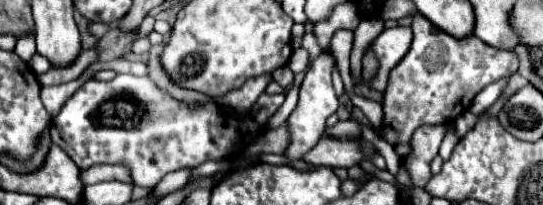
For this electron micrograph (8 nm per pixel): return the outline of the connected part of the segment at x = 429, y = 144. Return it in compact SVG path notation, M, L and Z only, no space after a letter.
M451 122L441 125L423 125L413 133L413 137L411 137L413 151L409 157L403 159L403 165L409 169L411 179L417 187L423 187L423 183L427 183L431 179L429 163L437 155L443 137L451 125L453 127Z

